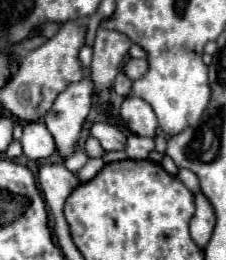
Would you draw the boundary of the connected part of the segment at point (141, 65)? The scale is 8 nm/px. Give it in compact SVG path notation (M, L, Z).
M129 58L129 60L125 60L125 64L123 64L123 74L125 74L127 78L131 78L131 80L137 80L137 78L141 78L141 76L145 74L147 68L149 68L147 60Z

